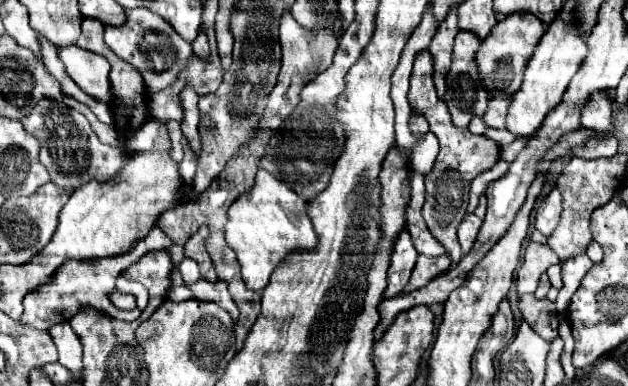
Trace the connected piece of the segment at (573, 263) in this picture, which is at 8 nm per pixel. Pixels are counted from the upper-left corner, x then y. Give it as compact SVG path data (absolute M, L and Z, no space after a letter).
M577 255L565 261L565 265L561 265L561 275L563 275L563 287L559 291L559 297L555 301L557 311L563 313L571 301L571 295L577 291L581 279L589 273L589 269L593 267L591 259L587 255Z

